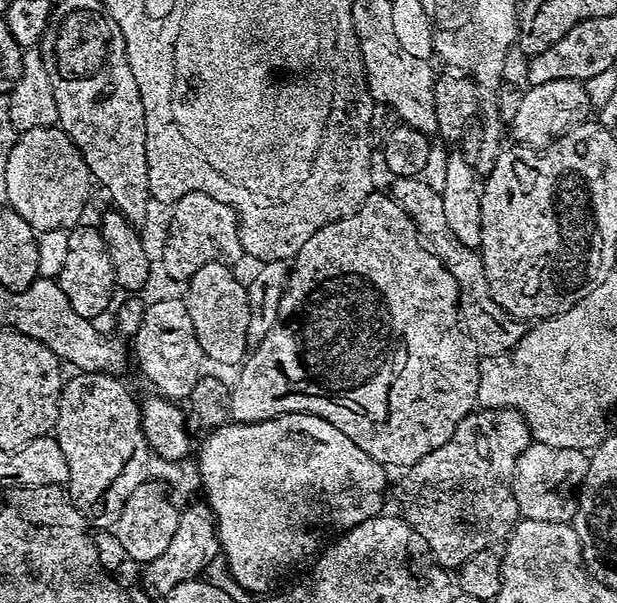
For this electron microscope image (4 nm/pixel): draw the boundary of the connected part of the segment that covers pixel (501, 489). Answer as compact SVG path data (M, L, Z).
M507 406L475 408L460 421L445 444L428 452L403 473L406 475L398 486L401 517L424 536L424 544L428 544L439 566L460 567L470 556L487 549L497 534L505 535L515 525L519 512L511 494L513 469L517 458L531 443L530 429L520 412Z

